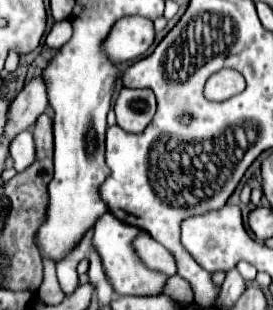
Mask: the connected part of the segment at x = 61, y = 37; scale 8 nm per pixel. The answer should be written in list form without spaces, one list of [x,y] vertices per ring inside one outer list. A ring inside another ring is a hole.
[[[65,19],[65,21],[59,21],[53,25],[53,29],[49,31],[49,35],[45,37],[45,45],[51,47],[51,49],[61,49],[69,39],[71,39],[71,21]]]

